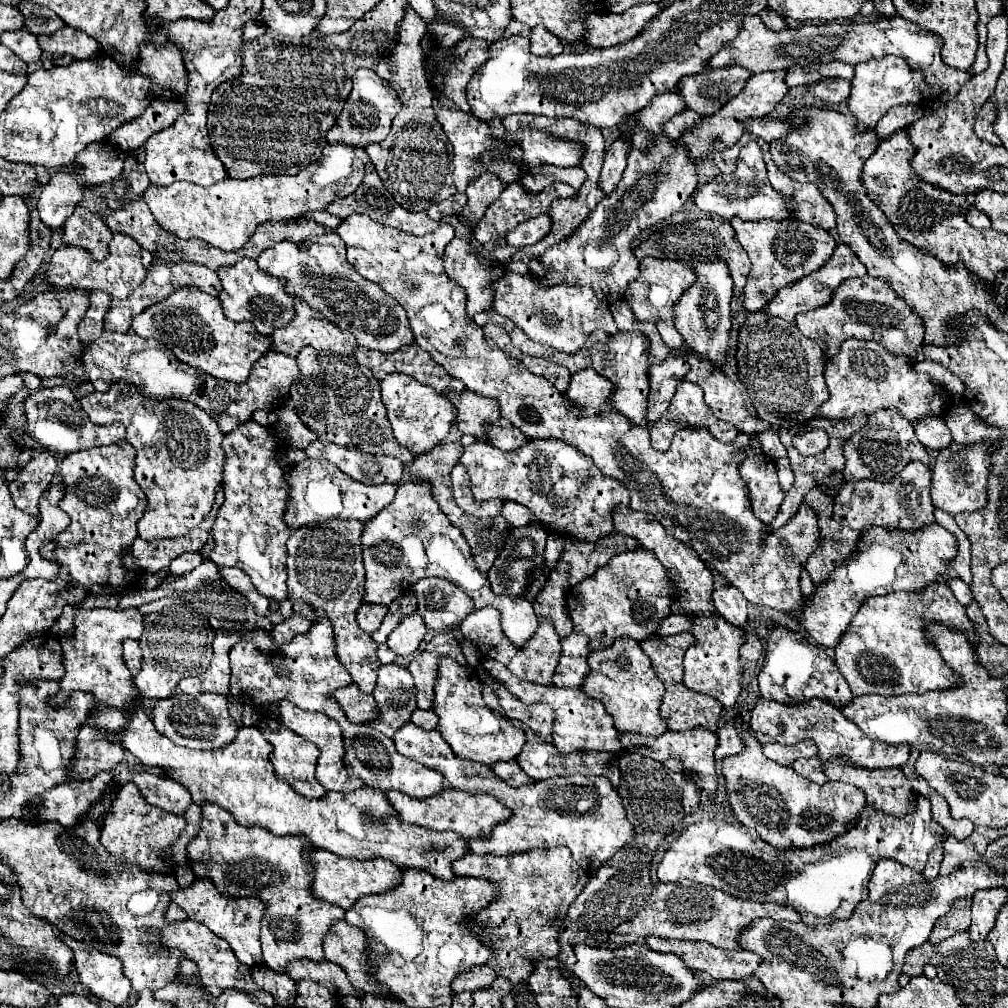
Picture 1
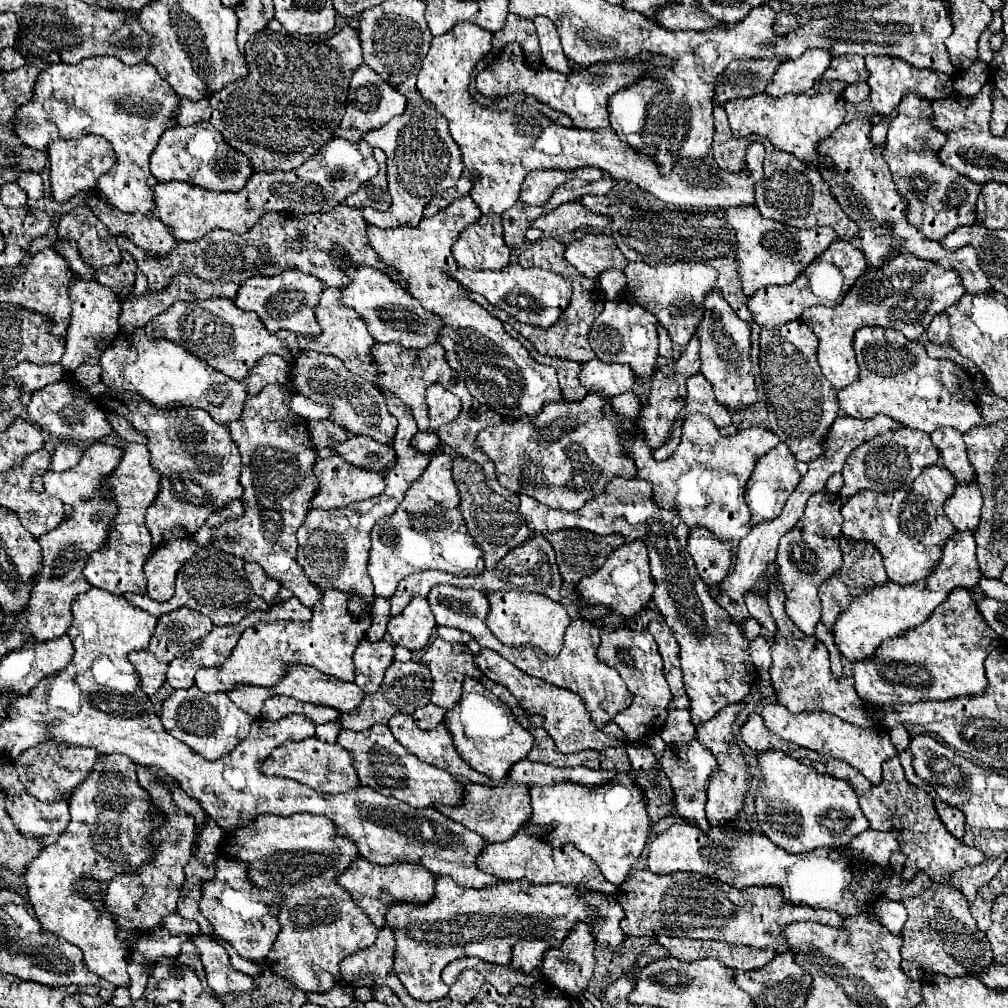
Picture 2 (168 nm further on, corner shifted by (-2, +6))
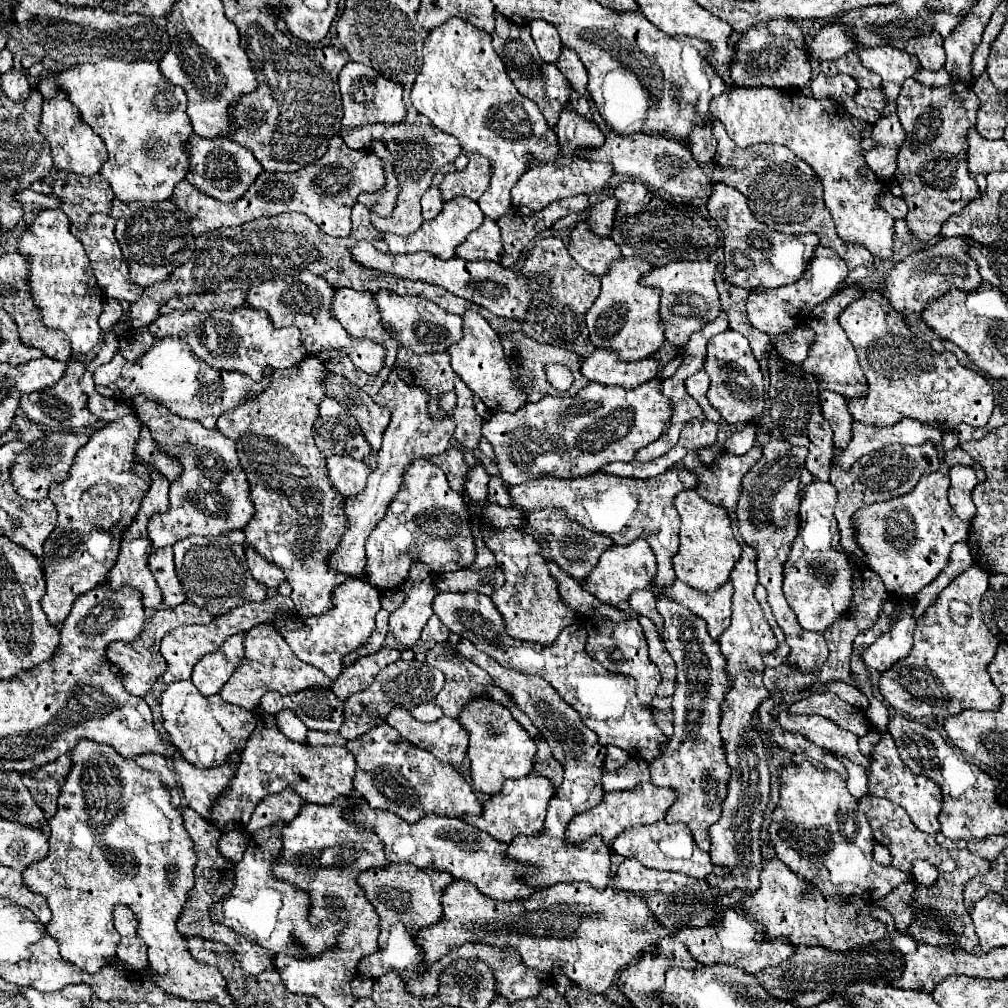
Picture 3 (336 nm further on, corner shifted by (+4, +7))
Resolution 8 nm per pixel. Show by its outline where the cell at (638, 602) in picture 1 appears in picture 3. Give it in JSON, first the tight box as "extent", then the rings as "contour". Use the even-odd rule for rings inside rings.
{"extent":[582,539,656,605],"contour":[[[636,539],[630,545],[612,545],[606,549],[594,567],[594,571],[582,581],[582,587],[592,593],[596,599],[608,605],[618,605],[620,601],[628,601],[630,593],[636,589],[646,589],[650,587],[652,577],[656,575],[656,563],[654,563],[654,553],[650,545],[644,539]]]}

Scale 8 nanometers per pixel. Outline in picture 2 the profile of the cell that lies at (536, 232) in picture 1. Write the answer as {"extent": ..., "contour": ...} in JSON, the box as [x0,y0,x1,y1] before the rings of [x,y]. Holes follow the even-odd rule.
{"extent":[532,202,610,236],"contour":[[[578,202],[562,204],[556,208],[556,212],[550,212],[548,216],[540,216],[532,222],[532,228],[540,228],[544,234],[550,236],[562,236],[570,234],[574,230],[590,230],[590,232],[604,232],[604,228],[610,224],[608,216],[590,212]]]}

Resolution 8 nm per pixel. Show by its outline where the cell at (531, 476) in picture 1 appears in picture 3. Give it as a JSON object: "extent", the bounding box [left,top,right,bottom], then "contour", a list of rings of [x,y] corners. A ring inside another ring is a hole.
{"extent":[482,379,670,485],"contour":[[[654,379],[630,391],[602,383],[588,383],[572,397],[542,397],[538,403],[526,403],[516,413],[494,413],[482,425],[482,437],[490,441],[500,477],[508,485],[520,485],[540,477],[574,479],[594,475],[614,461],[632,461],[640,447],[662,435],[670,415],[670,401],[660,393],[660,383]]]}

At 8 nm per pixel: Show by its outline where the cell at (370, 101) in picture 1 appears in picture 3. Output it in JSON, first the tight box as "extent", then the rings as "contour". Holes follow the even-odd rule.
{"extent":[338,63,406,129],"contour":[[[348,63],[338,75],[338,85],[342,93],[342,107],[344,107],[344,117],[342,117],[344,129],[356,129],[368,123],[404,121],[406,109],[402,103],[402,85],[392,83],[390,79],[386,79],[372,67],[362,65],[362,63]]]}

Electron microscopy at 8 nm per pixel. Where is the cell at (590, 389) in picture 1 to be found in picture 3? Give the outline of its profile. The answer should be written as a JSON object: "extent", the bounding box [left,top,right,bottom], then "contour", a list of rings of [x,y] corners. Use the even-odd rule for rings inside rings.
{"extent":[580,349,658,389],"contour":[[[596,349],[590,357],[582,361],[580,373],[588,381],[596,381],[604,385],[620,385],[630,389],[654,379],[658,373],[658,363],[654,359],[624,363],[614,353]]]}

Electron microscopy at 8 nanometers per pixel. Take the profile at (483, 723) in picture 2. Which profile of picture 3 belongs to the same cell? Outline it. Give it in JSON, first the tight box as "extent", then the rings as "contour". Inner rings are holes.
{"extent":[458,695,536,795],"contour":[[[486,695],[474,697],[472,703],[468,703],[458,721],[468,733],[468,757],[470,757],[470,775],[472,783],[478,791],[494,795],[500,791],[504,779],[524,777],[532,771],[534,755],[536,755],[536,743],[528,735],[528,731],[512,717],[512,713],[500,705],[498,701],[492,701]]]}

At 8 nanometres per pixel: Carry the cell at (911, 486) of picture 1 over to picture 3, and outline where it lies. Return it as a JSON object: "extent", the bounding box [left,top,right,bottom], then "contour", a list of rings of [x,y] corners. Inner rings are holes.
{"extent":[854,471,970,595],"contour":[[[934,471],[930,475],[922,475],[914,491],[898,497],[898,499],[888,499],[882,503],[872,503],[854,513],[854,541],[858,541],[866,563],[880,575],[884,581],[888,593],[892,595],[916,595],[924,585],[934,581],[938,573],[946,567],[950,549],[958,541],[966,541],[970,525],[964,523],[954,509],[948,503],[948,485],[950,479],[942,471]]]}

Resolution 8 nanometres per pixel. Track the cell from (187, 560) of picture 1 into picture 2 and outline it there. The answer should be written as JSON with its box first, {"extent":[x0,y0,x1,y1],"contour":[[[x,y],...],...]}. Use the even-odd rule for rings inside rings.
{"extent":[208,382,322,608],"contour":[[[292,382],[268,384],[258,396],[248,400],[240,420],[228,426],[242,456],[240,482],[244,486],[246,512],[242,518],[222,524],[208,544],[216,544],[216,548],[246,562],[262,564],[268,576],[280,580],[304,606],[312,608],[322,598],[322,592],[296,562],[296,532],[312,510],[310,500],[318,488],[312,466],[318,456],[308,440],[308,420],[294,414],[288,406],[294,394],[298,390]]]}

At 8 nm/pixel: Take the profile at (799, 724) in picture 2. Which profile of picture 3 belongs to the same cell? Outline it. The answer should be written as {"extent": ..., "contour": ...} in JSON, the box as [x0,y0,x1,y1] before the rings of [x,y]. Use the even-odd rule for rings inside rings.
{"extent":[776,711,870,769],"contour":[[[782,711],[776,721],[784,731],[798,733],[806,737],[808,741],[816,743],[822,749],[828,749],[836,753],[838,757],[846,757],[852,763],[858,763],[860,767],[870,769],[870,761],[860,753],[858,737],[842,727],[838,727],[830,719],[822,719],[820,715],[792,715],[788,711]]]}

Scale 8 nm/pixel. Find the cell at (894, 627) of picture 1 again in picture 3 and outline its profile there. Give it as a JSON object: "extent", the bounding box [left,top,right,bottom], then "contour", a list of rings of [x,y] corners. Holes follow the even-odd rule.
{"extent":[880,565,1000,719],"contour":[[[972,565],[938,595],[932,607],[928,607],[926,617],[920,619],[914,629],[914,647],[910,655],[880,673],[880,693],[890,707],[908,713],[914,719],[944,719],[962,709],[998,709],[1000,693],[994,687],[986,665],[994,657],[1000,641],[982,619],[980,601],[986,591],[988,573],[978,565]]]}

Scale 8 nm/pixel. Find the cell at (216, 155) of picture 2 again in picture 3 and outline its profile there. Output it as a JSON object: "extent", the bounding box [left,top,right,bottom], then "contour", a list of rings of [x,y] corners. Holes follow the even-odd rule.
{"extent":[186,133,262,203],"contour":[[[192,133],[188,137],[188,141],[186,141],[186,153],[188,153],[186,181],[190,185],[194,185],[196,189],[204,191],[206,195],[210,195],[214,199],[220,199],[224,203],[240,199],[246,193],[246,189],[250,187],[250,183],[262,171],[260,163],[252,155],[252,151],[248,151],[246,147],[242,147],[238,143],[232,143],[232,141],[224,139],[224,137],[202,139],[202,137]]]}

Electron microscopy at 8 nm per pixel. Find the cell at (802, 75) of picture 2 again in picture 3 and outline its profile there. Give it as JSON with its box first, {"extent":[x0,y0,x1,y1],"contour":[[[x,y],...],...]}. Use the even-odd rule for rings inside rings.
{"extent":[808,25,854,61],"contour":[[[826,25],[816,31],[808,45],[810,61],[826,61],[826,59],[838,59],[854,49],[852,35],[846,31],[844,25]]]}

